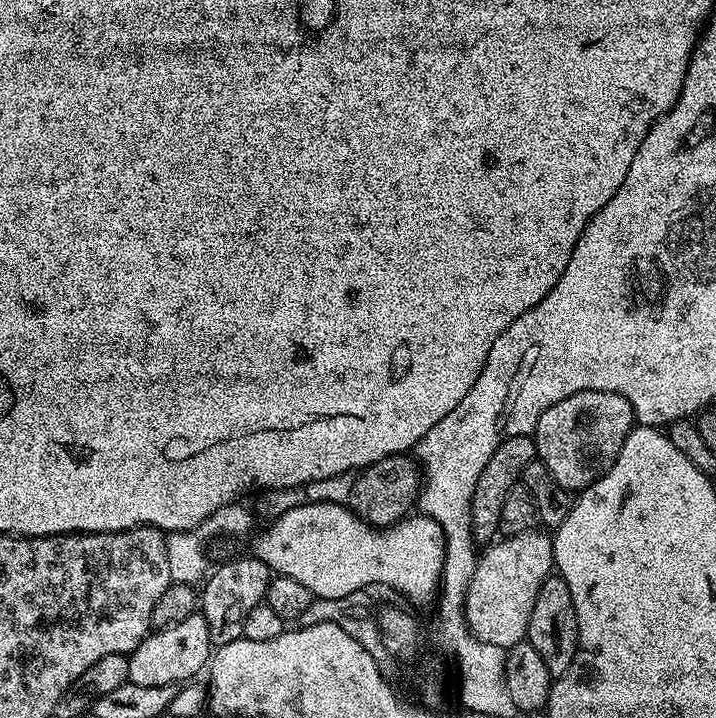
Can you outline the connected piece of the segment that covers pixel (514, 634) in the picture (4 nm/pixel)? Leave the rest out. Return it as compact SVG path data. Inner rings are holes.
M544 530L523 532L517 536L504 536L487 545L479 553L474 570L474 578L470 578L470 586L466 590L464 603L464 620L479 643L490 648L510 649L527 637L530 626L530 614L534 611L534 598L538 598L538 590L542 590L542 582L553 575L552 536Z

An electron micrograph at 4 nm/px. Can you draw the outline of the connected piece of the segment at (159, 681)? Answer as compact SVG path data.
M194 615L182 618L169 628L157 628L149 632L148 637L128 656L128 683L138 686L166 686L167 684L183 685L205 671L214 645L206 618Z

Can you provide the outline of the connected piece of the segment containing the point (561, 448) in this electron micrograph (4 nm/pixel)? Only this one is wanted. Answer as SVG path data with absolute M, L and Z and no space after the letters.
M613 392L570 394L566 398L562 398L562 402L550 406L550 410L546 410L538 418L538 426L534 433L536 454L546 466L546 470L550 470L554 482L558 482L558 486L576 494L590 487L598 477L606 475L622 450L622 442L626 442L633 427L632 407L626 398L622 398L622 394L614 394Z

